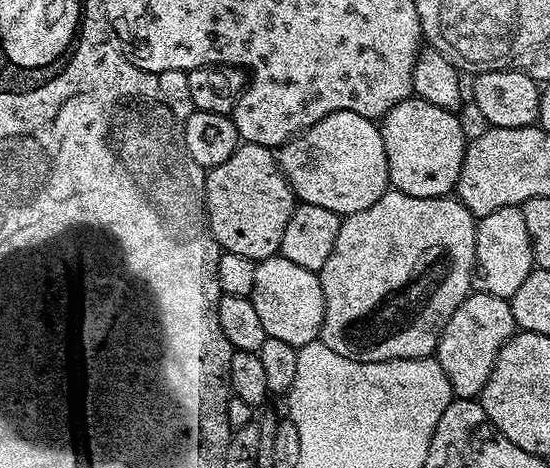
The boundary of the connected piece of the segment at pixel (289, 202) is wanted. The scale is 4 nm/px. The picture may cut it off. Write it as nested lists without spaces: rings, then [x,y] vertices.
[[[246,142],[223,164],[212,167],[205,176],[205,216],[213,239],[224,252],[247,256],[259,263],[272,258],[283,244],[283,232],[295,205],[289,181],[281,173],[279,158],[270,147]]]

